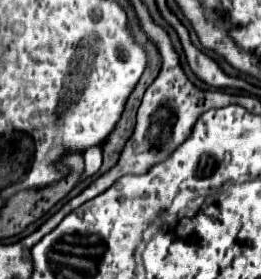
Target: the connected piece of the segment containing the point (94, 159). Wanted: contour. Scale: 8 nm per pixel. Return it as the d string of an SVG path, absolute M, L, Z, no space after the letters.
M91 147L89 151L84 152L83 158L85 167L82 176L86 178L97 173L99 167L101 167L101 147Z

